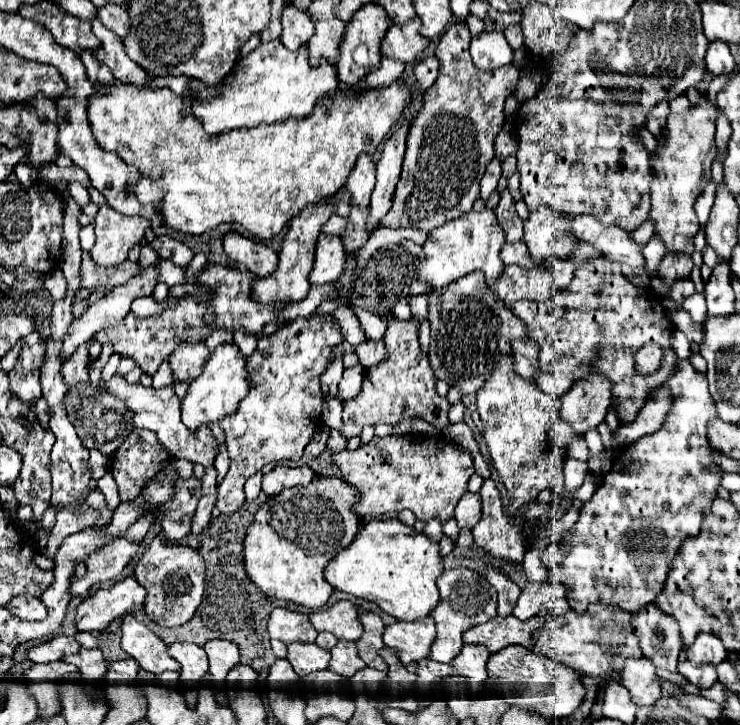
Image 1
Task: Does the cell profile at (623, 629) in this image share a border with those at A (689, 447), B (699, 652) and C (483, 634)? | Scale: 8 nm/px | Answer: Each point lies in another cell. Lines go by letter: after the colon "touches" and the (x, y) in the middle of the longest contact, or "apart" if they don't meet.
A: touches (602, 604)
B: apart
C: touches (532, 635)

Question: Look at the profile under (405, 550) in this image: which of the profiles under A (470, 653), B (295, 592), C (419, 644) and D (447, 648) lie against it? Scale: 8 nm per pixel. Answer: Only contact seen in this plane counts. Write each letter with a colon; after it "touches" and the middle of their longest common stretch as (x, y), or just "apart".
A: apart
B: touches (337, 554)
C: touches (413, 620)
D: touches (438, 593)

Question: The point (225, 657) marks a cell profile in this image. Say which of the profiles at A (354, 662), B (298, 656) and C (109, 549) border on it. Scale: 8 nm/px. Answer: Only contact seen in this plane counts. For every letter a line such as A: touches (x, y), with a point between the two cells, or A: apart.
A: apart
B: apart
C: apart

